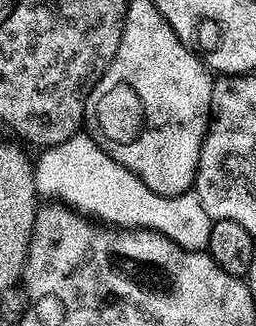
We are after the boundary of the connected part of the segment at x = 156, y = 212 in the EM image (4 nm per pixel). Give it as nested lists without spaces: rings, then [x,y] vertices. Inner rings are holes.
[[[79,131],[71,139],[67,139],[63,143],[58,145],[50,145],[44,150],[45,153],[40,158],[39,156],[35,161],[35,183],[37,184],[38,194],[44,195],[45,193],[49,197],[54,197],[57,201],[66,201],[70,210],[76,211],[78,214],[84,215],[86,218],[94,219],[98,217],[98,222],[104,223],[109,227],[120,227],[125,231],[148,231],[151,233],[159,233],[168,241],[173,241],[174,244],[178,245],[183,249],[195,249],[198,251],[208,250],[209,247],[209,236],[211,235],[211,227],[213,226],[213,218],[207,215],[207,211],[203,211],[203,203],[199,203],[196,192],[190,191],[187,193],[180,193],[174,197],[164,197],[159,195],[155,191],[151,191],[151,187],[147,187],[147,183],[143,183],[143,179],[139,179],[132,173],[127,167],[123,167],[115,159],[111,159],[111,155],[107,155],[98,145],[93,142],[93,138],[89,136],[88,132]]]

